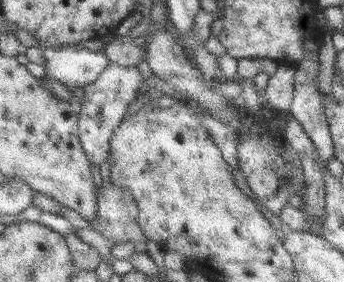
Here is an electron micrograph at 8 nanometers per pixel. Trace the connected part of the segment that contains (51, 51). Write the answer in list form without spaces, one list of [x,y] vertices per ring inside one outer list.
[[[81,47],[46,48],[44,57],[47,62],[46,75],[67,83],[70,89],[85,89],[111,64],[105,50],[96,52]]]

